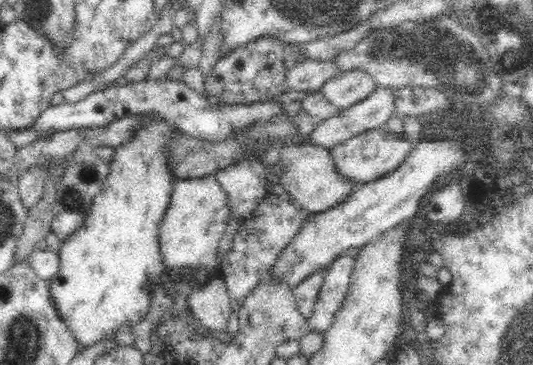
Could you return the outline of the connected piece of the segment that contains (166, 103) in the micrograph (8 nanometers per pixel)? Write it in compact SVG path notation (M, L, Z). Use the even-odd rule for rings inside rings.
M167 77L159 80L147 78L140 80L140 82L126 82L124 80L124 82L114 82L114 86L108 84L104 90L96 90L78 102L63 100L60 104L50 104L36 116L36 119L30 122L30 125L20 129L20 132L31 132L31 134L34 132L40 138L75 127L101 127L118 118L139 113L156 113L158 117L163 118L166 124L186 131L194 137L217 140L226 137L237 127L248 125L252 118L270 117L284 109L280 105L268 103L266 100L212 106L205 96L192 90L182 80L172 80Z

